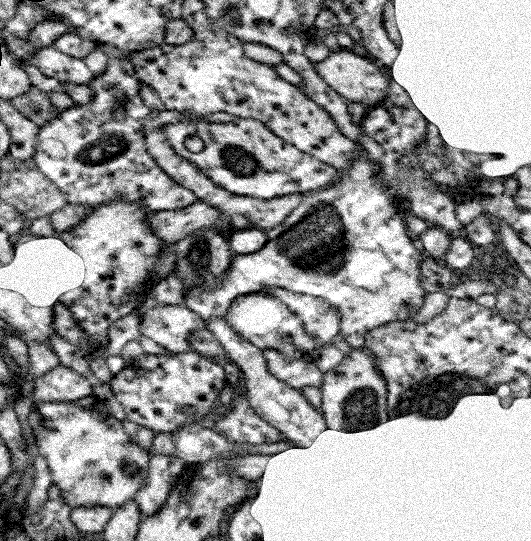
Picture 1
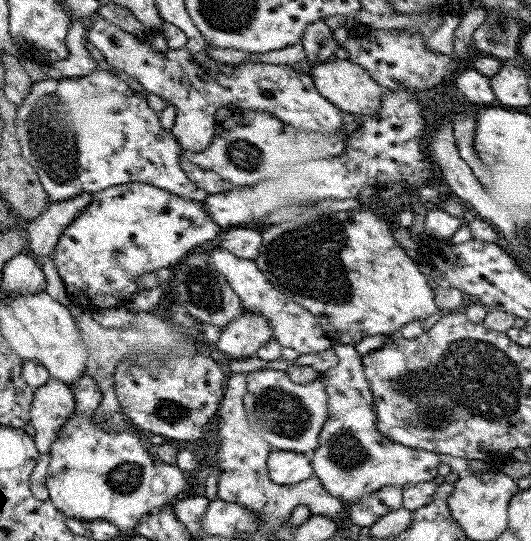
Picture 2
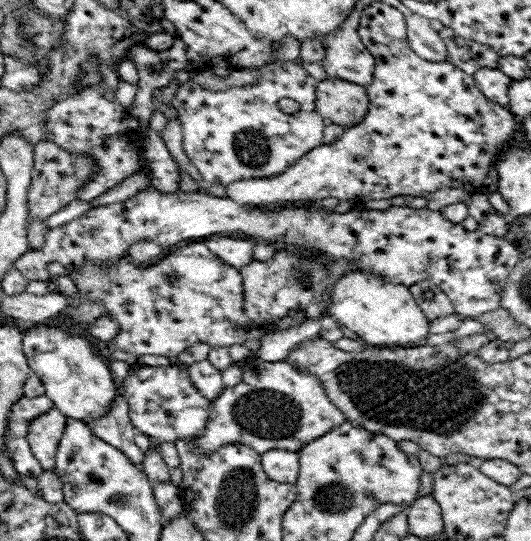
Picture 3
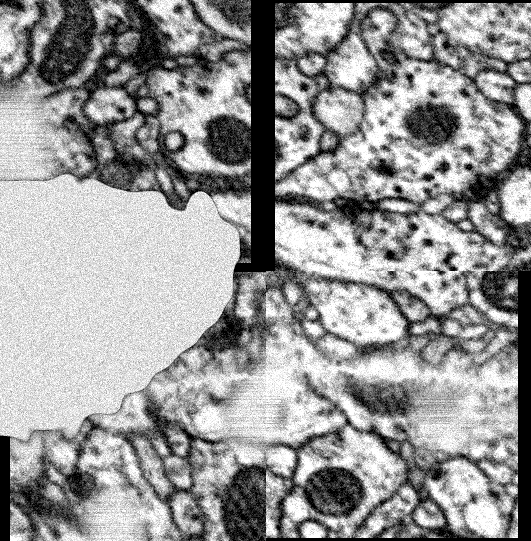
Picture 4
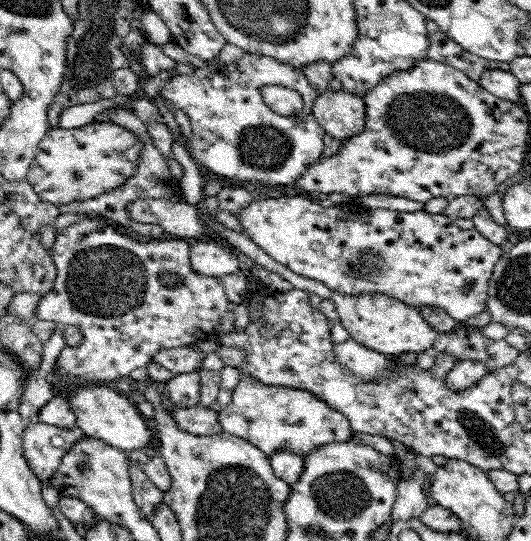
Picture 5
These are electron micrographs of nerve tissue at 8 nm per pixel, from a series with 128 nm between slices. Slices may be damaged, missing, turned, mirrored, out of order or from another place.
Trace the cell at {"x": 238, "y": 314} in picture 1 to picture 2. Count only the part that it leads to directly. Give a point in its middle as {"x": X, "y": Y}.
{"x": 248, "y": 332}

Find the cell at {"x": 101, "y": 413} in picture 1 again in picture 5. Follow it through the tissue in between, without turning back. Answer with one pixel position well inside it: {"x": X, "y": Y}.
{"x": 97, "y": 473}

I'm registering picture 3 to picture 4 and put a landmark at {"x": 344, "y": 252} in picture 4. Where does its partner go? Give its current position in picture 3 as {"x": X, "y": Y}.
{"x": 346, "y": 250}

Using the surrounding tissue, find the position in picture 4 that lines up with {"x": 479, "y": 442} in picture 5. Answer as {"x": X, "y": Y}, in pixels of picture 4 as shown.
{"x": 477, "y": 438}

